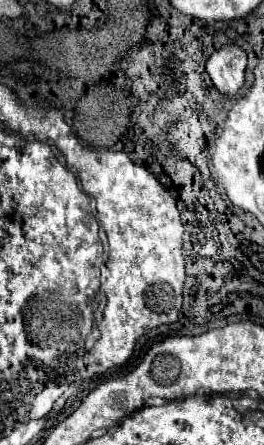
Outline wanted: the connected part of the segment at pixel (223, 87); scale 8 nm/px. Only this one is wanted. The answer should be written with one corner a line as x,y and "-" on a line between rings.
236,45
220,47
206,61
206,71
214,87
224,97
234,97
242,89
244,69
246,69
246,53

